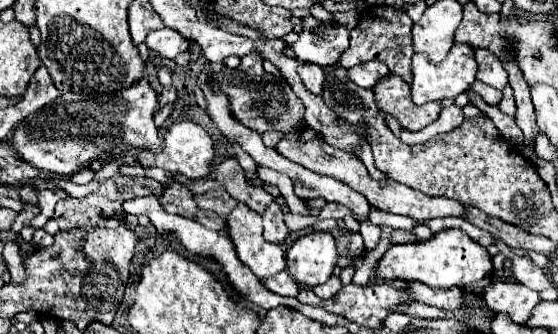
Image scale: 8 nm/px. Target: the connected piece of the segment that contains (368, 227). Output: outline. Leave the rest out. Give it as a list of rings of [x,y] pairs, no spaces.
[[[360,222],[360,234],[368,250],[374,250],[380,244],[380,226],[372,222]]]

